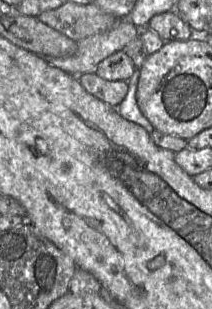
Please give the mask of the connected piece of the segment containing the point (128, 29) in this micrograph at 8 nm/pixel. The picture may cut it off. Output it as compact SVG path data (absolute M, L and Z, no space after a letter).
M122 18L110 30L76 41L78 50L71 57L43 57L49 64L62 71L78 76L95 72L97 66L110 55L124 50L136 37L141 29L130 19Z

